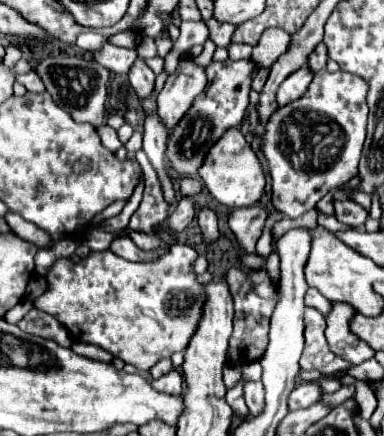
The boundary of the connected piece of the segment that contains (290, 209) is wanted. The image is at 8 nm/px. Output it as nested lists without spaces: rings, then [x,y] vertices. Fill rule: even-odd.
[[[316,72],[310,88],[296,102],[278,108],[266,124],[262,156],[272,176],[272,204],[288,218],[316,208],[318,200],[358,174],[366,134],[366,82],[348,72]]]

